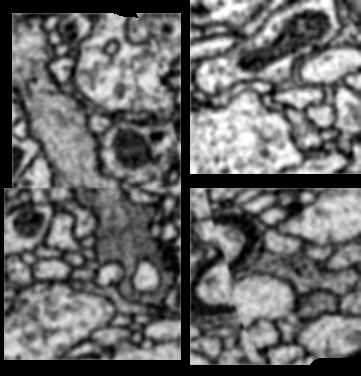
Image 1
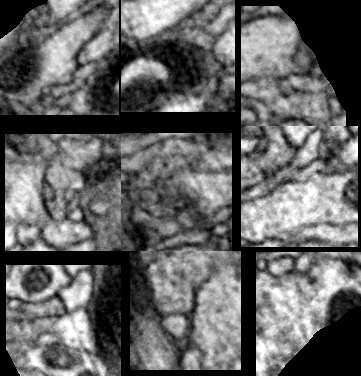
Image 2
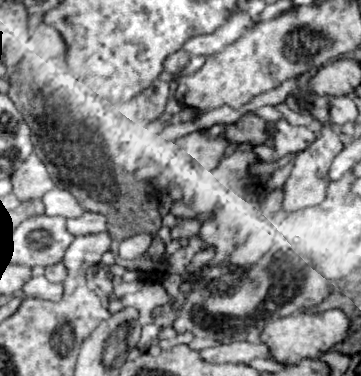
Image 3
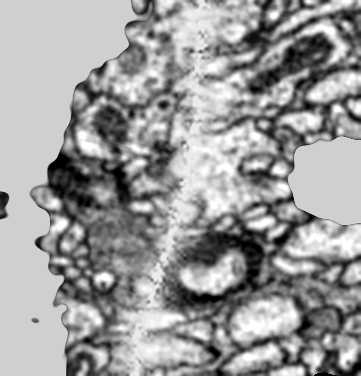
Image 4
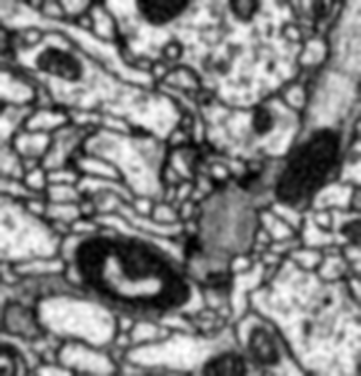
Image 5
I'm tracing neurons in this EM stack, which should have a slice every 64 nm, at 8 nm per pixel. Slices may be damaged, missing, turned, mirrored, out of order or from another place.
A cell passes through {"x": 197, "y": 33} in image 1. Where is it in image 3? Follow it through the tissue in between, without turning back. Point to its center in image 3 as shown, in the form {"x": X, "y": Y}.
{"x": 174, "y": 64}

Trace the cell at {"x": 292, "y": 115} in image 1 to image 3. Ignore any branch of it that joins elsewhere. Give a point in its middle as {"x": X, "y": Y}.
{"x": 250, "y": 128}

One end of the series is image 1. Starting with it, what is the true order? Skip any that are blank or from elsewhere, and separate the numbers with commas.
1, 4, 5, 2, 3

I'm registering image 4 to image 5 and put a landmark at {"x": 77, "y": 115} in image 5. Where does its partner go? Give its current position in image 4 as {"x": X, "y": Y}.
{"x": 271, "y": 113}

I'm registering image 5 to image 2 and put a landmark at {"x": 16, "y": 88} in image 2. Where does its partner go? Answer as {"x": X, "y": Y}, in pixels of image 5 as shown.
{"x": 231, "y": 354}

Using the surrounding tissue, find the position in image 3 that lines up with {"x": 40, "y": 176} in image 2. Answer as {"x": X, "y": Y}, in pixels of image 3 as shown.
{"x": 104, "y": 310}

